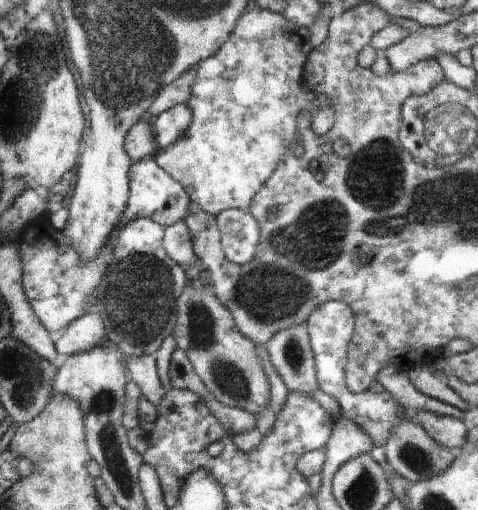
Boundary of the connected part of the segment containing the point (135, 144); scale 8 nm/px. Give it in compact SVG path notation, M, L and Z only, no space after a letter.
M147 118L138 120L126 134L125 144L126 153L134 162L154 157L159 151L151 121Z

